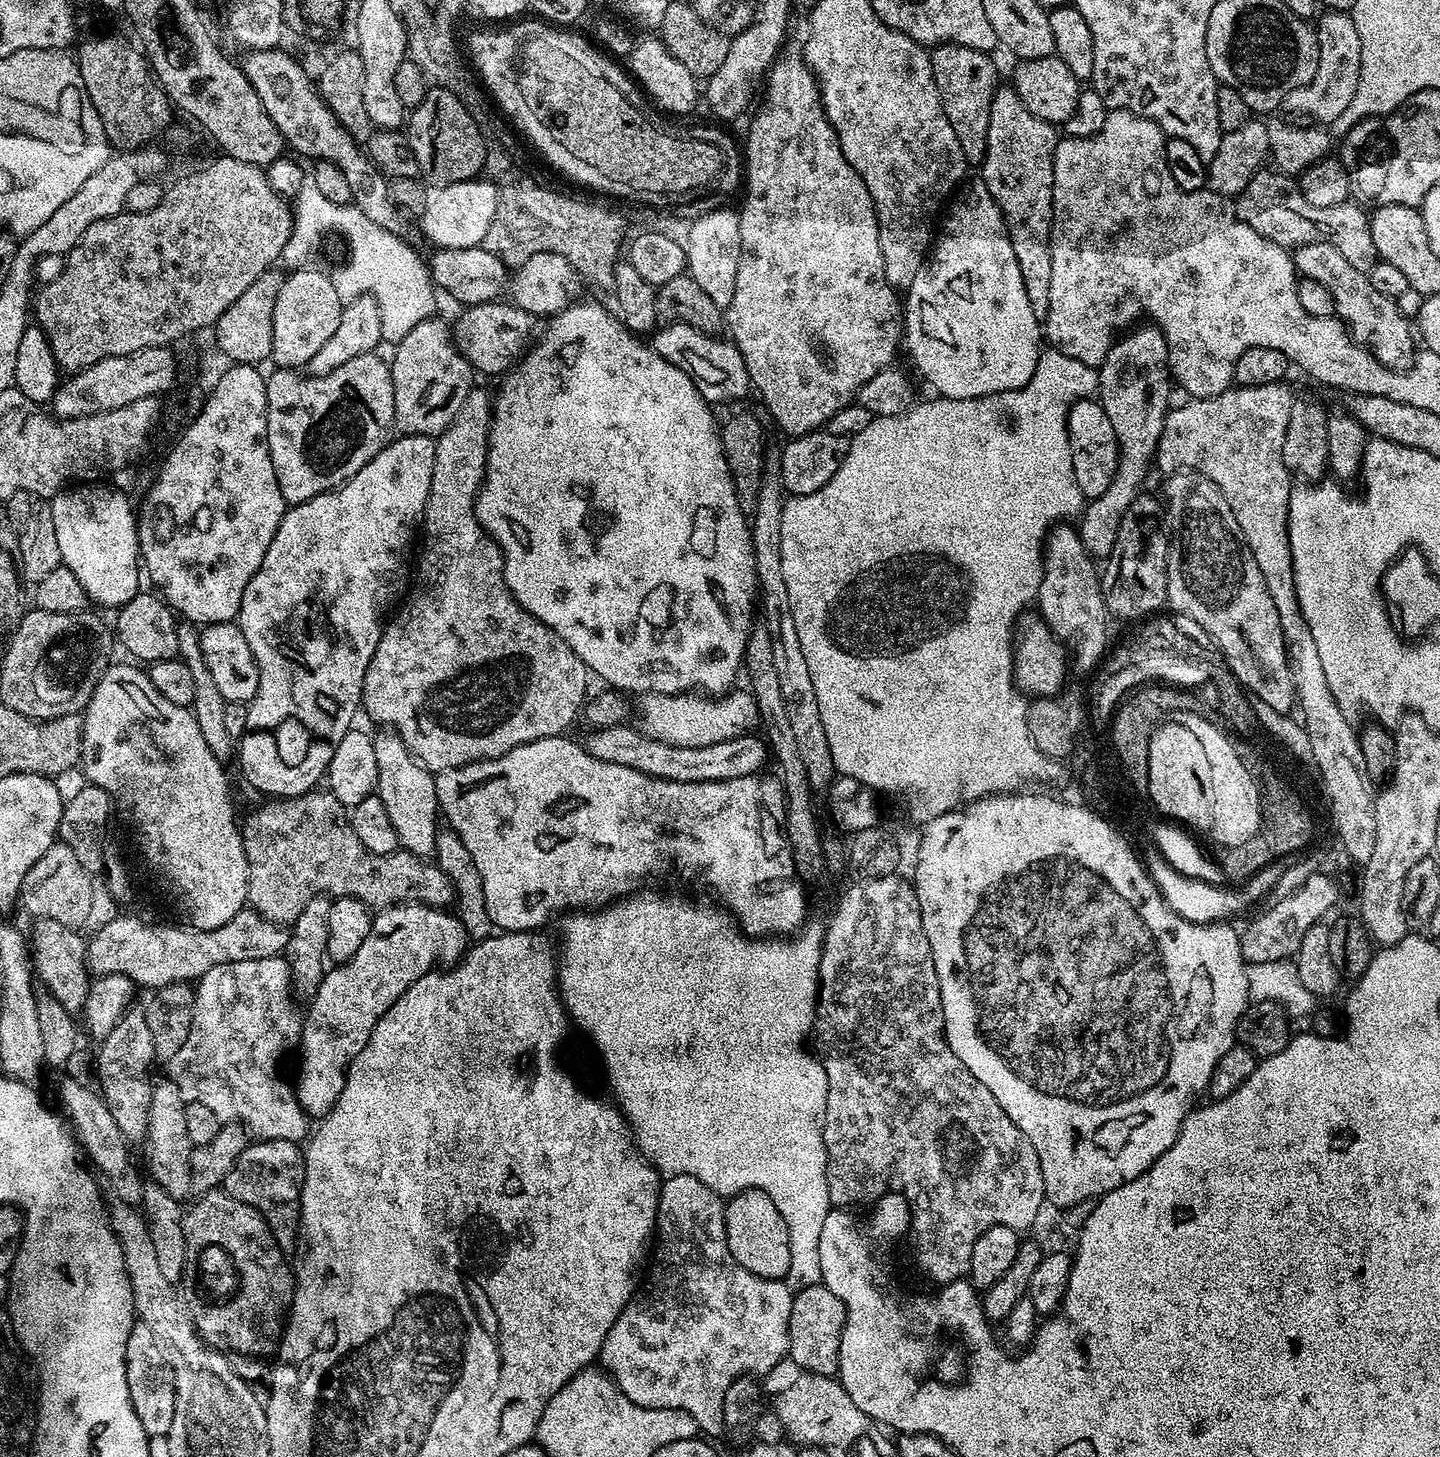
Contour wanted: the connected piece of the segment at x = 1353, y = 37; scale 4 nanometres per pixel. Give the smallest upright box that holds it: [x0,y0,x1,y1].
[1282,10,1362,126]

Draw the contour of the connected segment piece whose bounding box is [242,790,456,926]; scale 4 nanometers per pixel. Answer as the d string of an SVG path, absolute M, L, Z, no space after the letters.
M313 790L304 792L301 796L285 796L283 798L272 798L257 810L253 816L243 817L242 820L242 835L244 838L244 849L246 850L246 858L248 859L248 869L250 870L250 882L248 883L248 904L258 914L262 914L262 918L266 918L275 924L283 924L290 926L298 918L298 914L302 914L302 909L305 908L306 902L310 902L310 898L315 896L326 896L335 898L338 896L349 896L350 898L358 898L366 905L366 907L373 910L383 910L385 908L392 908L395 904L426 904L430 908L438 908L441 910L447 909L449 905L455 901L456 890L452 884L450 877L444 873L436 862L431 859L415 856L403 850L397 850L386 854L374 854L368 852L366 846L362 846L362 842L358 842L358 834L354 834L352 829L352 822L350 819L349 809L342 802L338 802L338 798L334 798L331 790Z

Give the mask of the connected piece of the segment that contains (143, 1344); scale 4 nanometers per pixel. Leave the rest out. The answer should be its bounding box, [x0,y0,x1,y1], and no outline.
[126,1322,174,1438]

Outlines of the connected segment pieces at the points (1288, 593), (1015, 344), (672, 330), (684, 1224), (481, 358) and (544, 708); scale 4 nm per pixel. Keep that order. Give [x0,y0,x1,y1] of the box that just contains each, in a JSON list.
[[1178,383,1376,866],[902,180,1042,400],[650,322,750,405],[598,1176,794,1438],[454,302,538,378],[362,386,590,774]]

